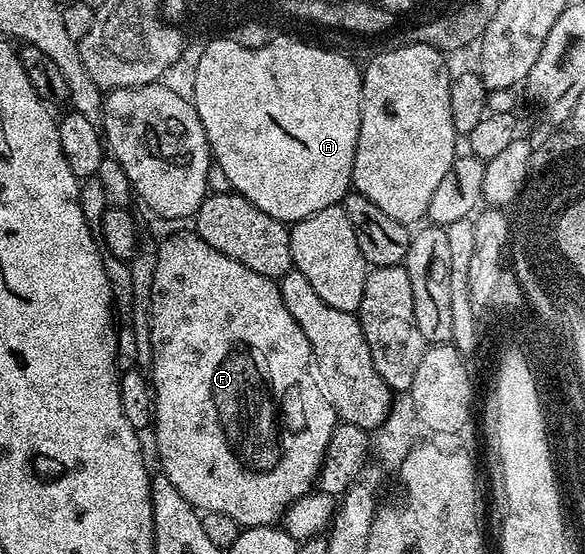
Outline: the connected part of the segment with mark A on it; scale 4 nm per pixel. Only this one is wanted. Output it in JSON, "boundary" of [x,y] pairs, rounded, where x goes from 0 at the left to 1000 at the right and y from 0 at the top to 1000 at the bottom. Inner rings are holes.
{"boundary":[[[499,63],[492,74],[475,74],[463,88],[443,88],[443,96],[422,96],[422,88],[409,88],[409,81],[388,81],[388,74],[374,74],[374,81],[361,81],[347,101],[347,117],[338,117],[333,181],[330,184],[337,208],[350,229],[354,256],[361,262],[361,282],[366,296],[385,316],[391,316],[397,343],[409,348],[426,366],[432,366],[453,388],[467,388],[467,395],[485,403],[503,403],[549,381],[564,370],[578,370],[602,339],[600,310],[603,287],[610,273],[610,251],[617,236],[617,193],[621,191],[621,135],[615,119],[607,119],[586,96],[573,88],[550,88],[545,81],[530,81],[525,74],[511,74]]]}

